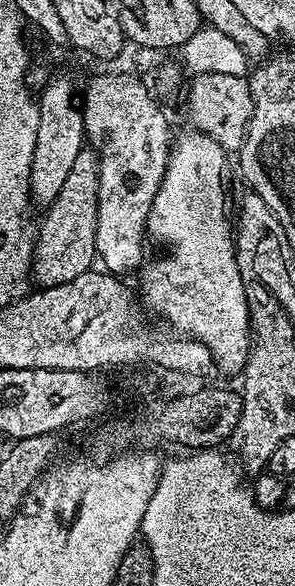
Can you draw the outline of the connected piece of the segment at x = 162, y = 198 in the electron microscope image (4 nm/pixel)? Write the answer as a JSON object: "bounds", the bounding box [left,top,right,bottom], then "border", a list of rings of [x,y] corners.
{"bounds":[138,129,250,372],"border":[[[192,129],[189,135],[175,136],[172,145],[172,154],[168,157],[166,165],[166,173],[162,177],[162,185],[158,189],[158,193],[152,202],[152,208],[148,214],[148,230],[147,234],[152,235],[160,243],[168,246],[169,255],[161,261],[160,267],[156,263],[145,262],[143,264],[144,272],[140,275],[140,291],[138,287],[138,295],[142,300],[143,306],[147,308],[153,316],[161,315],[163,322],[167,324],[171,330],[177,333],[187,333],[191,338],[197,339],[206,345],[206,349],[210,349],[212,354],[212,362],[217,368],[221,367],[224,371],[243,372],[244,362],[248,360],[248,349],[250,346],[250,330],[248,331],[248,299],[244,296],[244,279],[240,276],[240,267],[236,264],[236,251],[232,248],[232,227],[228,224],[228,211],[224,208],[224,158],[226,152],[223,147],[218,146],[210,136],[201,133],[199,130]]]}

